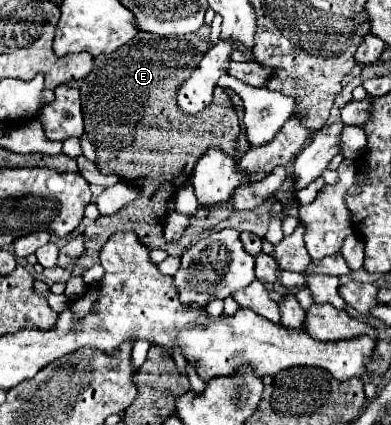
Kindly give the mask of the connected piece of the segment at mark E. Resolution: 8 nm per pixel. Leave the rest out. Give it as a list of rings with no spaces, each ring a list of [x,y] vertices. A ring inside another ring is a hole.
[[[202,25],[196,33],[182,37],[140,31],[132,43],[126,43],[110,55],[98,55],[94,59],[94,69],[82,81],[80,93],[86,125],[84,131],[96,149],[96,167],[100,173],[114,173],[120,179],[134,183],[138,197],[112,217],[98,217],[86,227],[86,251],[76,259],[76,275],[96,265],[100,247],[112,233],[122,229],[136,231],[140,241],[152,249],[164,249],[170,255],[180,257],[184,251],[182,243],[186,245],[186,239],[174,243],[164,239],[168,203],[174,199],[178,189],[190,183],[198,159],[208,149],[218,147],[230,157],[236,155],[236,141],[240,135],[238,115],[222,87],[216,87],[214,101],[202,113],[186,115],[176,103],[178,87],[190,77],[202,55],[212,47],[206,33],[210,33],[210,25]],[[168,159],[186,163],[178,169],[176,165],[168,165]],[[168,175],[172,175],[172,179],[168,179]]]

